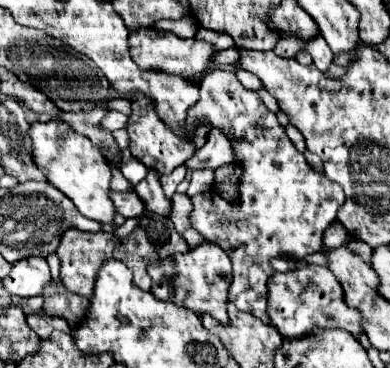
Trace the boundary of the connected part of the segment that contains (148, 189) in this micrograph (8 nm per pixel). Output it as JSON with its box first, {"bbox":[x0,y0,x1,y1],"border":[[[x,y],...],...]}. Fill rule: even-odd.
{"bbox":[135,170,171,216],"border":[[[149,170],[147,178],[141,180],[135,186],[135,192],[139,194],[139,198],[143,198],[143,204],[145,204],[147,210],[151,210],[155,214],[161,214],[161,216],[169,216],[171,202],[163,194],[163,188],[161,188],[161,182],[159,182],[159,174],[155,170]]]}

